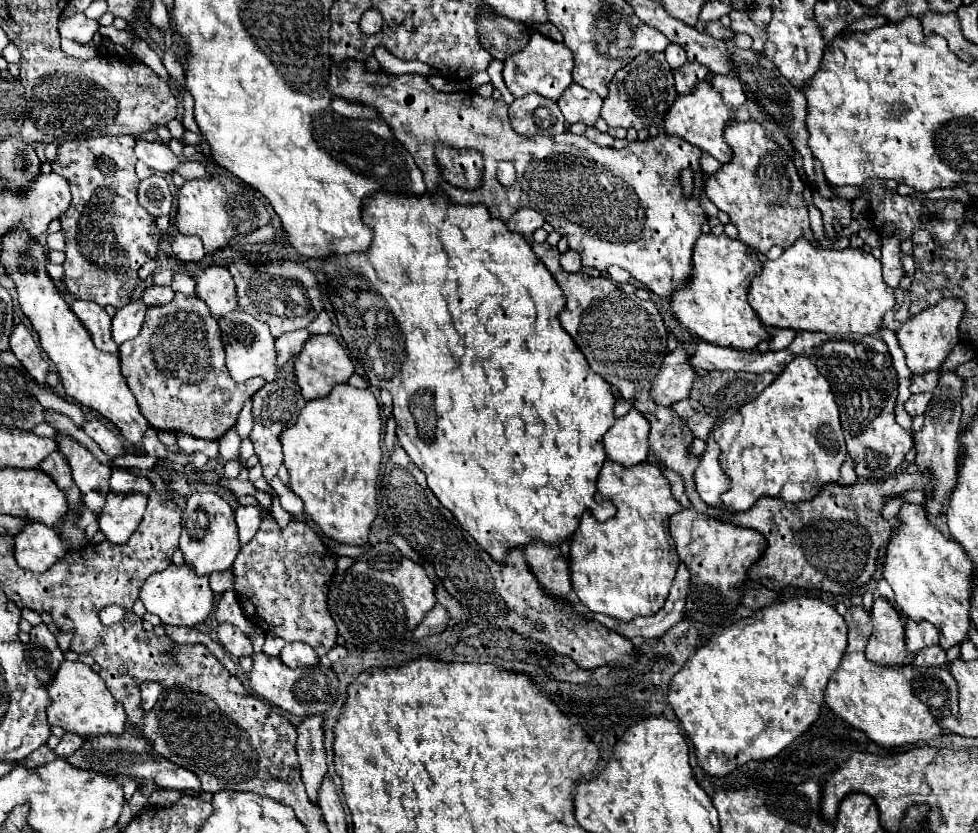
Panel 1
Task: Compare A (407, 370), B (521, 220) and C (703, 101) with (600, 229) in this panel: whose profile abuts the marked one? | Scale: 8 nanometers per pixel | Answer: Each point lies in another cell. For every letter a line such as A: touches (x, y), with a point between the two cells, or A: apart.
A: touches (467, 204)
B: touches (532, 209)
C: touches (686, 141)

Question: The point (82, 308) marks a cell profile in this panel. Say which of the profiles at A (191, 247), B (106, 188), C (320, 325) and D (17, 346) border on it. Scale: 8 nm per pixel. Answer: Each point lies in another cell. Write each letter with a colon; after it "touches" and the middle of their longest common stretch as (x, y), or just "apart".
A: apart
B: touches (89, 299)
C: apart
D: apart

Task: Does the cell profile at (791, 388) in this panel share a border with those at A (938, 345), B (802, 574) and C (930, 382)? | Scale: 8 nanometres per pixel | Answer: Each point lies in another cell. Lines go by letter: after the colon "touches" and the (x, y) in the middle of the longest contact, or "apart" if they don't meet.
A: apart
B: touches (783, 499)
C: apart

